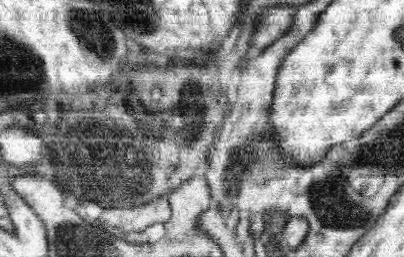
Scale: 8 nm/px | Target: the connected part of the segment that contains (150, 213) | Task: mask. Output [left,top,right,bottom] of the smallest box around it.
[100,194,171,232]

